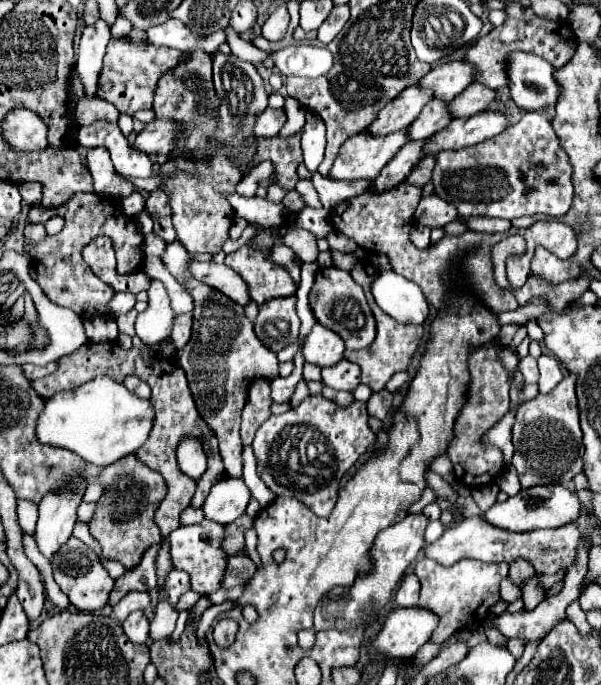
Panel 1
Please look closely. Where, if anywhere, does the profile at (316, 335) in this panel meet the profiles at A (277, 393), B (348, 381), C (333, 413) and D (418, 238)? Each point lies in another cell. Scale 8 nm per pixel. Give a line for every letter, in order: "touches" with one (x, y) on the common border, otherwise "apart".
A: touches (303, 356)
B: touches (334, 364)
C: apart
D: apart

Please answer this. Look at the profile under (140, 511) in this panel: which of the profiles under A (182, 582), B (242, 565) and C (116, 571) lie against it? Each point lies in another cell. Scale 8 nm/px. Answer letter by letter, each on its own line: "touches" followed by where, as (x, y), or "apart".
A: apart
B: apart
C: touches (115, 560)

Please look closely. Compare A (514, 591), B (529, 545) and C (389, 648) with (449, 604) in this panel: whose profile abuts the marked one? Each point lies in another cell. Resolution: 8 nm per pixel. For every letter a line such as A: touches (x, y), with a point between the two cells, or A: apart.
A: touches (499, 586)
B: touches (463, 559)
C: touches (434, 613)

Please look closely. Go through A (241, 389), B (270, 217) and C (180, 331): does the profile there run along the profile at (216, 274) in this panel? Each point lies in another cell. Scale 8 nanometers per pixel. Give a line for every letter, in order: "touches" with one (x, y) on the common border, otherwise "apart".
A: touches (213, 286)
B: apart
C: apart

